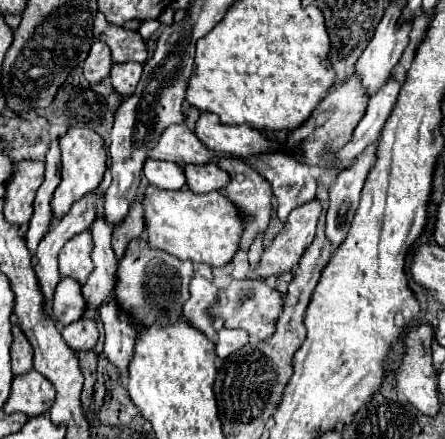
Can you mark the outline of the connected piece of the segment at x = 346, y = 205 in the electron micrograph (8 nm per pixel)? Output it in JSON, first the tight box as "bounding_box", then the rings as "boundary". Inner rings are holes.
{"bounding_box":[325,144,375,248],"boundary":[[[371,144],[367,152],[363,152],[351,168],[339,172],[335,184],[331,184],[329,188],[325,236],[333,244],[333,248],[337,248],[347,238],[351,220],[359,206],[361,188],[373,164],[375,164],[375,144]]]}

